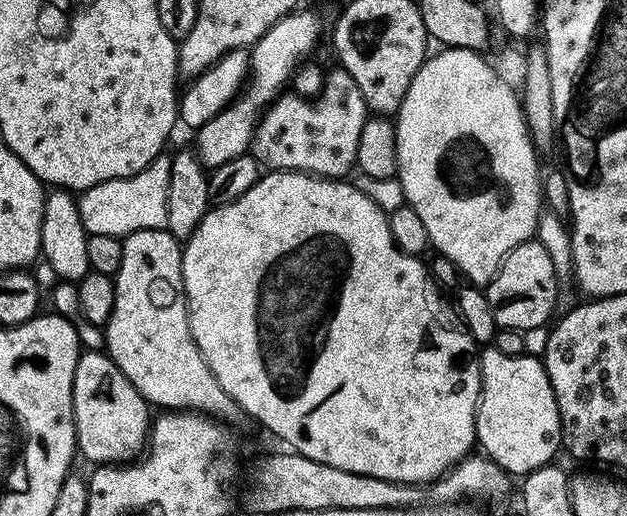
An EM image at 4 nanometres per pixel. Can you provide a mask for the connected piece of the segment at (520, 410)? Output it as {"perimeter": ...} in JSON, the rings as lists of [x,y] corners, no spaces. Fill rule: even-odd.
{"perimeter":[[[488,351],[479,356],[480,402],[476,404],[476,437],[483,454],[513,477],[549,466],[562,447],[560,414],[543,362],[532,355]]]}

